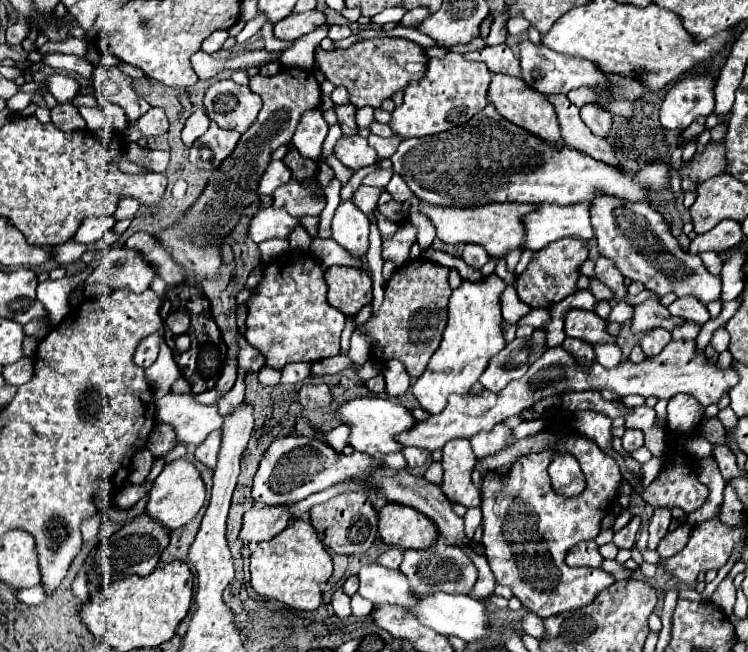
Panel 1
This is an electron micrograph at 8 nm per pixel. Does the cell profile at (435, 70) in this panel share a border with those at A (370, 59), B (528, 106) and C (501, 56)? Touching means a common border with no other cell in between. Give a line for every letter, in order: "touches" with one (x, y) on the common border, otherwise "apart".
A: touches (420, 77)
B: touches (488, 88)
C: touches (478, 61)

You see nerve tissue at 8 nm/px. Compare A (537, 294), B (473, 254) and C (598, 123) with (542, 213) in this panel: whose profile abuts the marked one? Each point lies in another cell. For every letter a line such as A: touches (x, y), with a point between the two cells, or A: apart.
A: touches (562, 239)
B: apart
C: apart

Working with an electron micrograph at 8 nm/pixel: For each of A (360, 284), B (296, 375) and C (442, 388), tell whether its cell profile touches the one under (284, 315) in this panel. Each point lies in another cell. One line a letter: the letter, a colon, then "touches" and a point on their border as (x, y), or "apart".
A: touches (328, 301)
B: touches (296, 362)
C: apart

